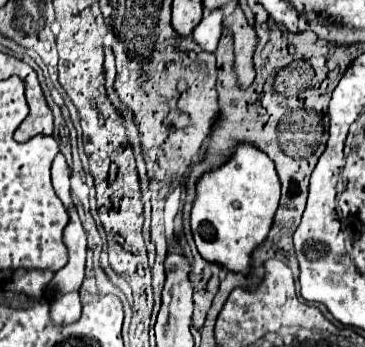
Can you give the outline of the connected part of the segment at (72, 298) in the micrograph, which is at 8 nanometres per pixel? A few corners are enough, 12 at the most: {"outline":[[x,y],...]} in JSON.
{"outline":[[78,292],[58,296],[50,316],[58,324],[80,318]]}

